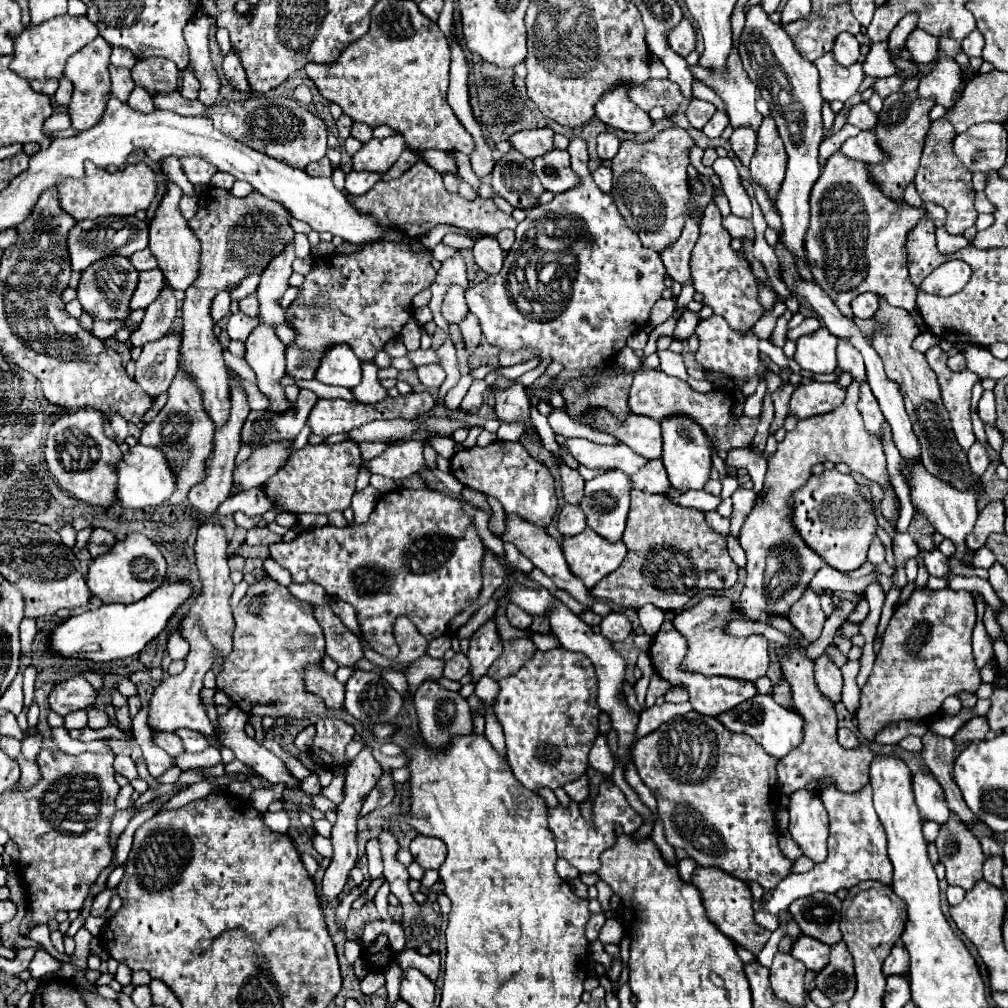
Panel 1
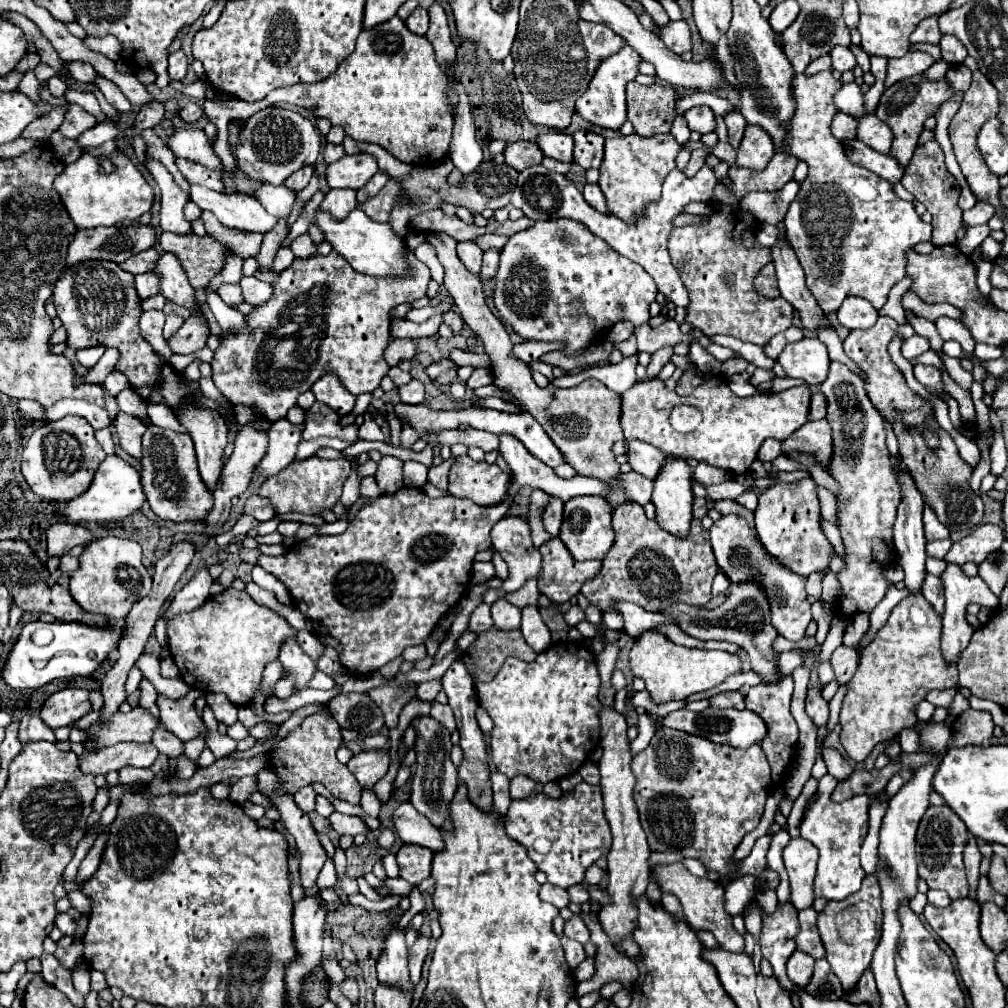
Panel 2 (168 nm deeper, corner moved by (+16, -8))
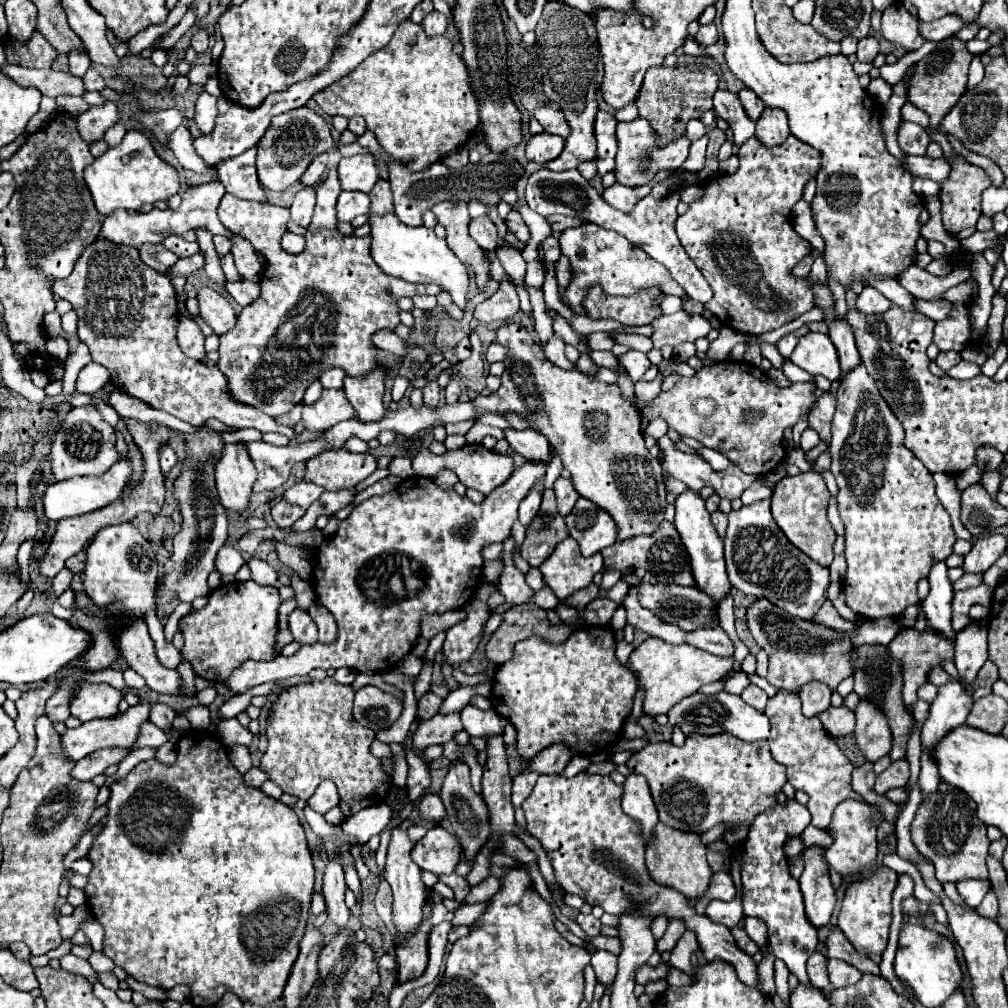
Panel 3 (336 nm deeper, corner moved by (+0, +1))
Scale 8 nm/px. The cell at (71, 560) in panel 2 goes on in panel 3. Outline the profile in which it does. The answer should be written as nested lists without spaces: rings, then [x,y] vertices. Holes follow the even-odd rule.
[[[82,550],[80,554],[76,554],[76,556],[68,558],[66,568],[68,568],[72,574],[76,574],[76,572],[82,572],[82,570],[84,570],[84,562],[86,562],[86,552]]]

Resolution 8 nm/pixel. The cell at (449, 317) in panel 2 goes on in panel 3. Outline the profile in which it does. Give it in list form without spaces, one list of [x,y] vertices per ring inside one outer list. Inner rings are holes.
[[[510,282],[500,284],[500,290],[488,298],[484,304],[478,304],[474,316],[480,322],[496,322],[496,320],[510,320],[520,310],[516,288]]]

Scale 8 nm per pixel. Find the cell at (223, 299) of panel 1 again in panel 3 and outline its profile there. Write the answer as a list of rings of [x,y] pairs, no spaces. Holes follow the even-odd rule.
[[[180,316],[180,322],[178,322],[178,344],[180,344],[182,352],[188,358],[194,358],[194,360],[204,360],[206,358],[204,334],[200,332],[198,324],[194,320],[190,320],[190,318]]]

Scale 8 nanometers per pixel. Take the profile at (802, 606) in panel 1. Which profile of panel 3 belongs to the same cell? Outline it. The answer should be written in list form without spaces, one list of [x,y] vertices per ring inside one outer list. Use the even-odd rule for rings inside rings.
[[[760,500],[750,506],[742,506],[740,510],[732,510],[728,520],[724,554],[732,586],[754,598],[768,598],[774,606],[790,612],[792,616],[812,620],[826,600],[830,570],[816,564],[784,536],[770,514],[770,500]]]

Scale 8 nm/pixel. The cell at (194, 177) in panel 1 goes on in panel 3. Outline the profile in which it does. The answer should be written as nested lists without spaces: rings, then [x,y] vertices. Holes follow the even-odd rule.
[[[258,146],[250,148],[248,152],[228,160],[220,162],[216,166],[220,182],[224,184],[226,192],[254,202],[266,202],[266,194],[258,182],[256,176],[256,150]]]

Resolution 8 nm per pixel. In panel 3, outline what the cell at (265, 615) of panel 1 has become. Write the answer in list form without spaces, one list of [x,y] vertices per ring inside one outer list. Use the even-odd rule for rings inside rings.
[[[254,580],[222,584],[212,590],[204,608],[180,620],[180,632],[184,634],[182,656],[190,662],[194,674],[216,684],[216,680],[224,682],[232,670],[248,658],[272,660],[280,602],[276,588],[260,586]]]

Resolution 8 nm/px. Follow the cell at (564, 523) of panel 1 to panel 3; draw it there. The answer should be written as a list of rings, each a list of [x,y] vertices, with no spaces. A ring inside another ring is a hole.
[[[558,478],[554,482],[554,494],[556,494],[556,502],[558,502],[558,512],[562,516],[568,516],[568,510],[572,510],[572,506],[576,504],[576,500],[580,498],[572,486],[570,480],[566,478]]]

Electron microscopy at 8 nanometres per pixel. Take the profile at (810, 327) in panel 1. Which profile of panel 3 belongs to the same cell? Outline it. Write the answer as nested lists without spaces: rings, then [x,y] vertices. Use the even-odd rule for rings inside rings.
[[[802,326],[800,330],[796,330],[796,332],[788,334],[788,336],[784,336],[782,340],[778,340],[778,344],[776,344],[778,352],[780,352],[784,358],[790,358],[790,354],[792,354],[792,350],[796,348],[798,340],[800,340],[800,338],[802,338],[806,332],[808,332],[808,328],[806,328],[806,326]]]

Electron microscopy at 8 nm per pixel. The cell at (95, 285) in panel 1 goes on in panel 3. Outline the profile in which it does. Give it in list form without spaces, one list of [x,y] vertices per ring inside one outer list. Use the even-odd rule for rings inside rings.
[[[98,238],[90,244],[80,260],[74,266],[74,272],[68,278],[54,278],[50,282],[50,290],[54,296],[64,298],[78,312],[78,336],[90,348],[92,360],[106,366],[110,372],[110,382],[124,394],[142,400],[144,404],[164,410],[192,426],[202,426],[208,418],[218,418],[226,426],[232,428],[256,428],[264,432],[278,432],[288,436],[290,440],[298,438],[298,432],[292,426],[278,424],[268,414],[256,410],[254,406],[236,404],[226,392],[226,378],[220,370],[206,366],[200,360],[192,360],[182,354],[176,342],[176,326],[178,326],[178,300],[176,292],[166,274],[156,274],[148,270],[138,256],[138,248],[112,244],[104,238]]]

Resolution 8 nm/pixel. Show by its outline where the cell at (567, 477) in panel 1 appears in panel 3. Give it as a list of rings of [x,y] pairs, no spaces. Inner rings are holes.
[[[544,490],[542,506],[536,518],[528,524],[526,540],[522,542],[522,558],[532,568],[538,568],[564,538],[568,538],[568,530],[564,526],[564,518],[556,508],[554,492]]]

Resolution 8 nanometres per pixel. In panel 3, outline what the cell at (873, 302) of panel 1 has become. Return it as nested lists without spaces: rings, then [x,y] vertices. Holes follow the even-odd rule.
[[[864,288],[862,294],[858,296],[858,310],[866,312],[866,314],[882,314],[890,306],[892,306],[892,302],[874,288]]]

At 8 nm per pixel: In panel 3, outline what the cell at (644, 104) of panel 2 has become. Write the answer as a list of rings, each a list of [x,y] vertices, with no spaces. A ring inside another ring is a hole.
[[[688,64],[676,68],[650,68],[644,76],[642,88],[634,100],[638,114],[650,122],[658,134],[658,144],[666,144],[672,138],[680,138],[686,132],[686,124],[692,118],[700,118],[706,110],[712,110],[712,96],[718,90],[718,74],[704,64]]]

